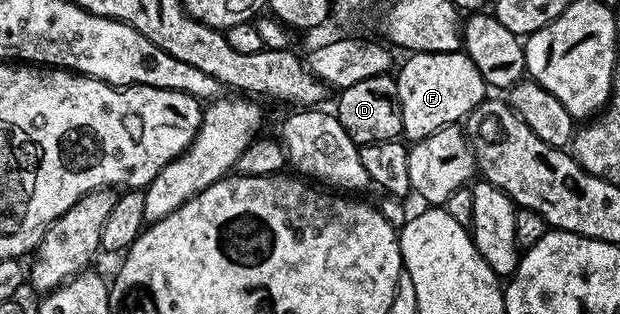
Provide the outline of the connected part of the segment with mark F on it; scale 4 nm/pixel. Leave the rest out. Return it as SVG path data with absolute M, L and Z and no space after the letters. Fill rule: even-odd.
M413 52L395 73L402 110L402 136L415 142L443 128L459 125L486 99L486 85L467 52Z

